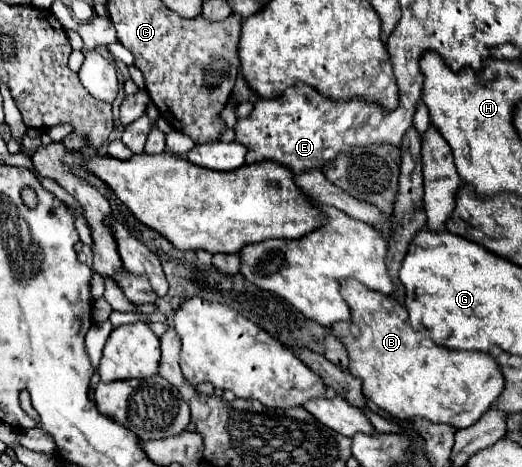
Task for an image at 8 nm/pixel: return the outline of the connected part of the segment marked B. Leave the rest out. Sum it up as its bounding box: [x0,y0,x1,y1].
[333,279,505,429]

